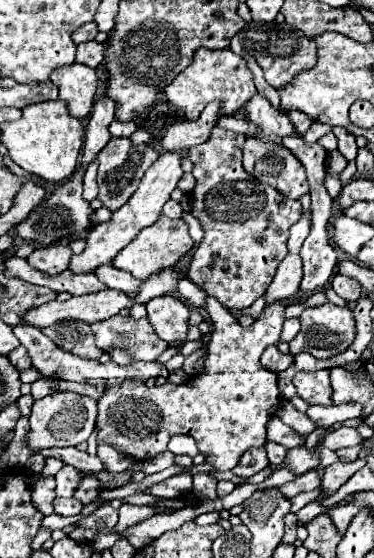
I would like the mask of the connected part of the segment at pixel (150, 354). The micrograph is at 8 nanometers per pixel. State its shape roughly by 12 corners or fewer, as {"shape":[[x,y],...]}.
{"shape":[[147,317],[93,323],[97,347],[121,367],[167,349]]}

